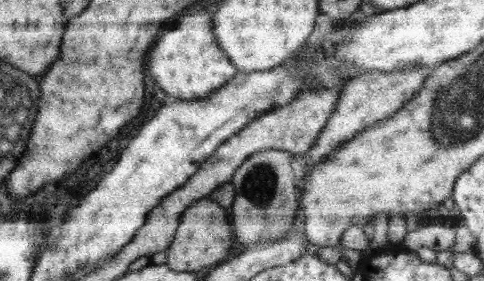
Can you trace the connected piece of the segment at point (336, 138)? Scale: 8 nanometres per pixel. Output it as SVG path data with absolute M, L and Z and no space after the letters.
M427 66L419 67L419 69L403 69L400 72L391 71L371 71L363 73L361 77L355 77L351 81L345 83L339 101L335 110L331 112L331 118L327 120L322 134L316 139L309 150L309 154L305 156L305 165L303 165L303 176L299 181L298 191L303 189L303 179L307 177L309 169L313 169L315 165L323 163L331 151L339 149L341 145L345 145L347 141L353 139L357 133L363 132L365 129L371 128L378 121L390 118L396 111L399 111L409 101L427 79L427 73L431 68Z

